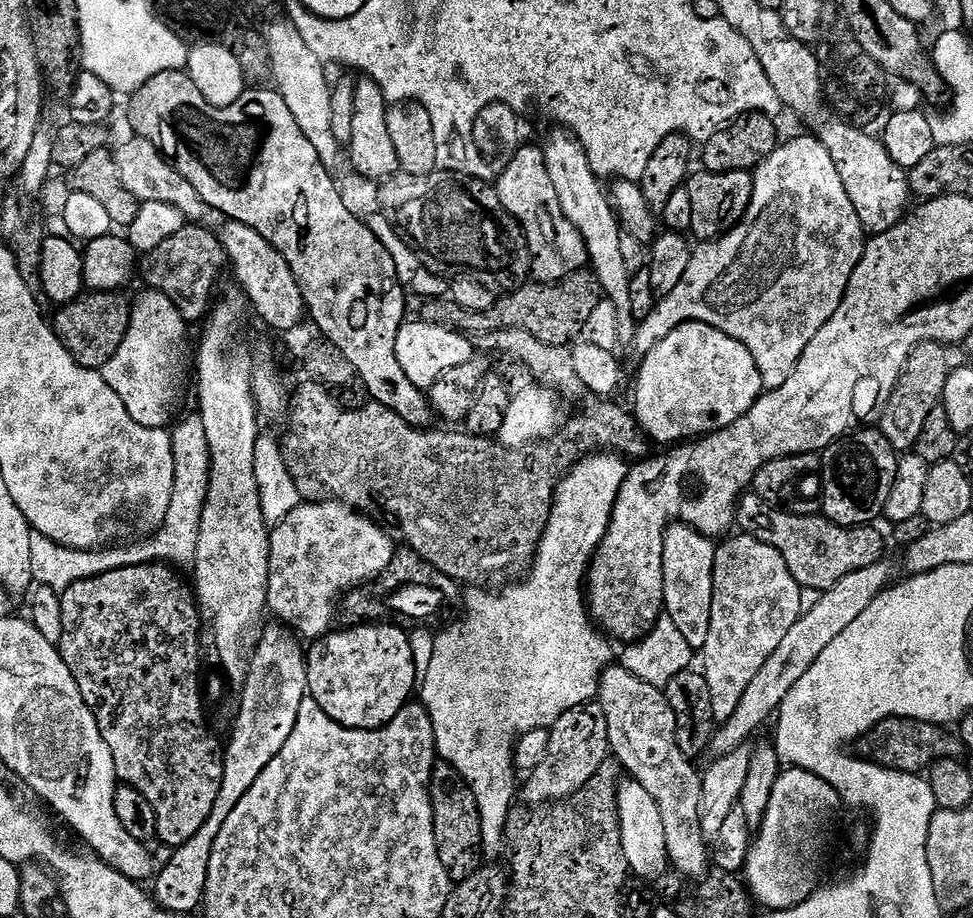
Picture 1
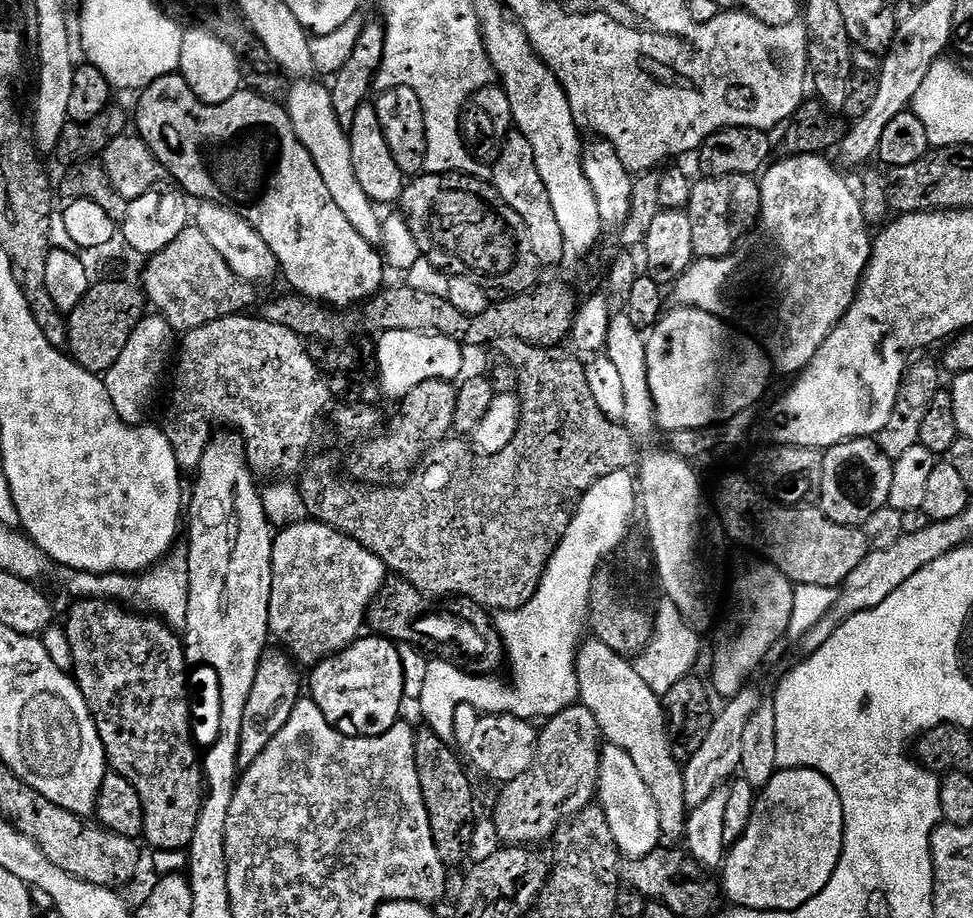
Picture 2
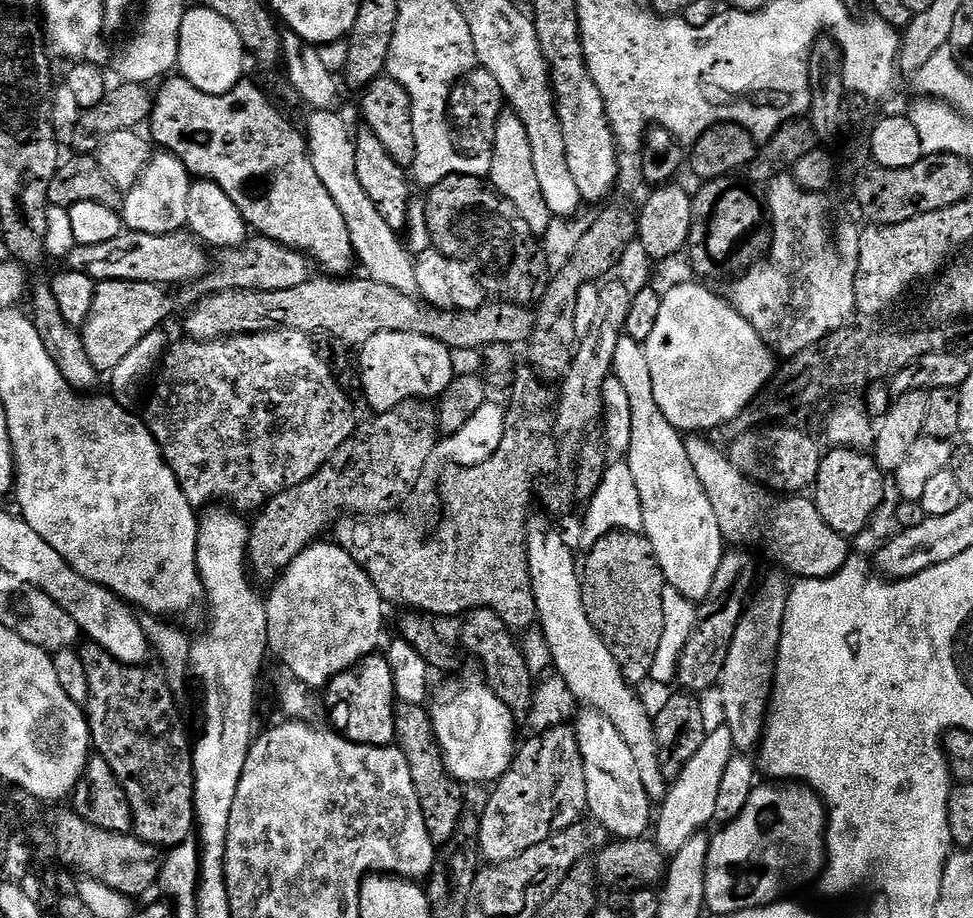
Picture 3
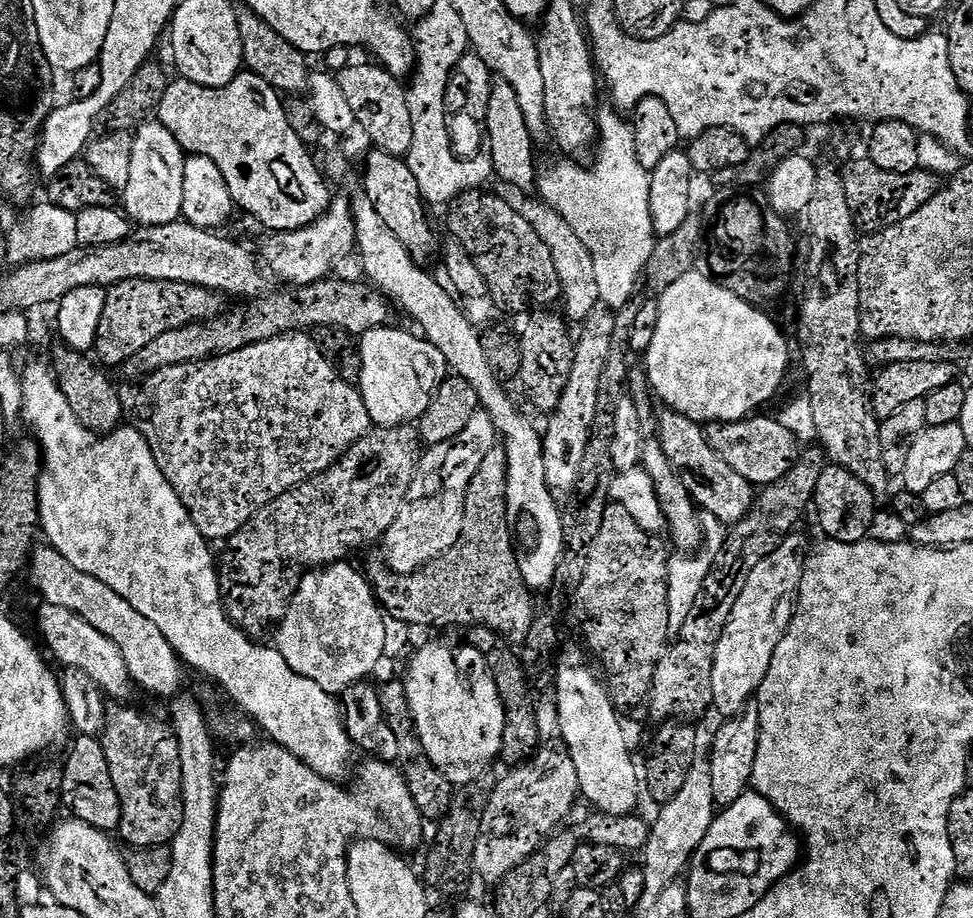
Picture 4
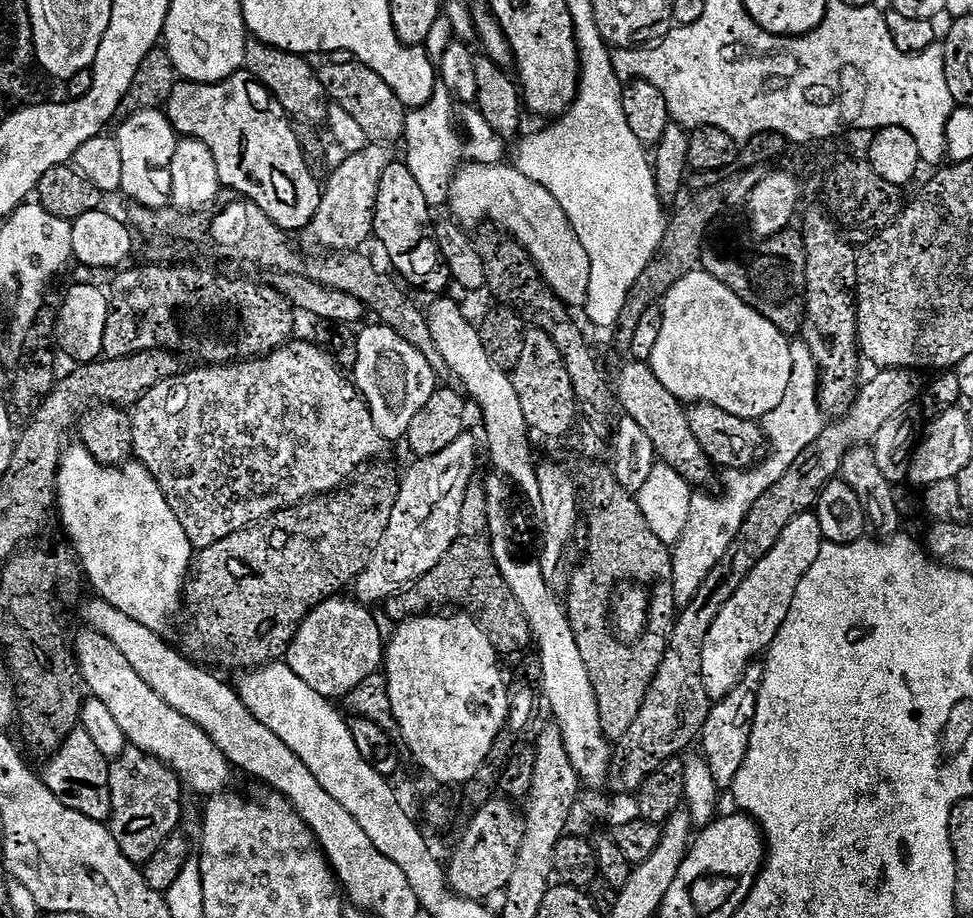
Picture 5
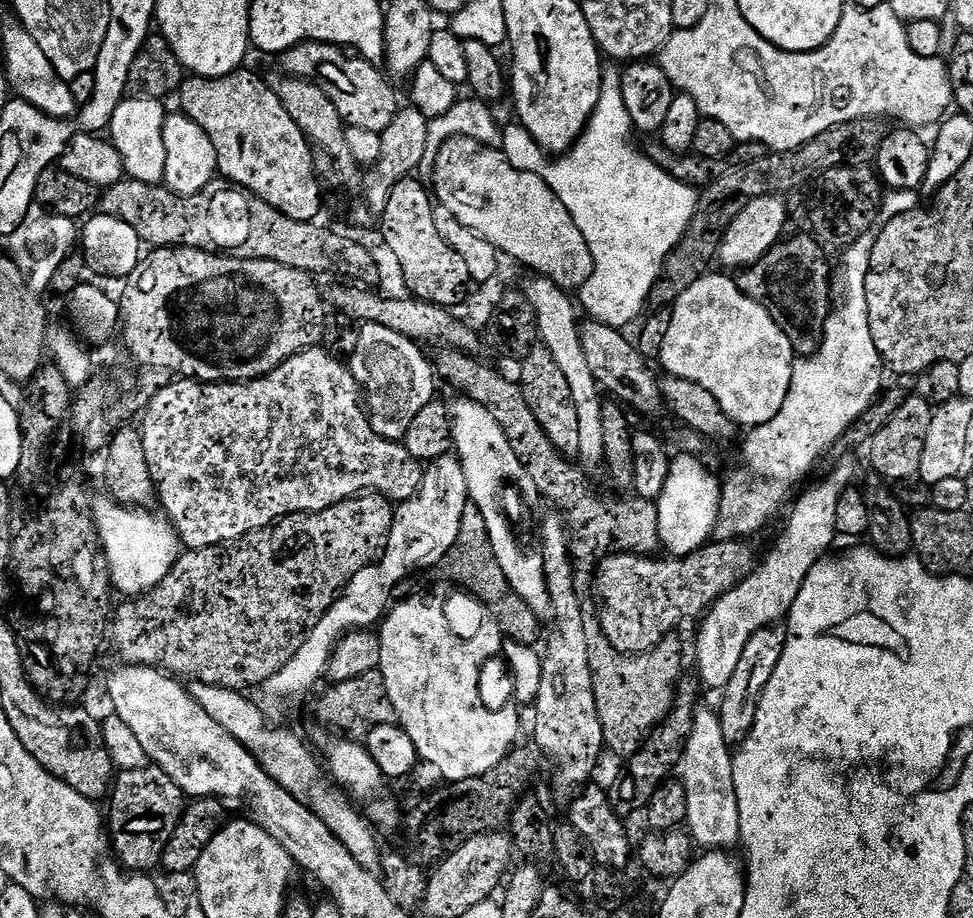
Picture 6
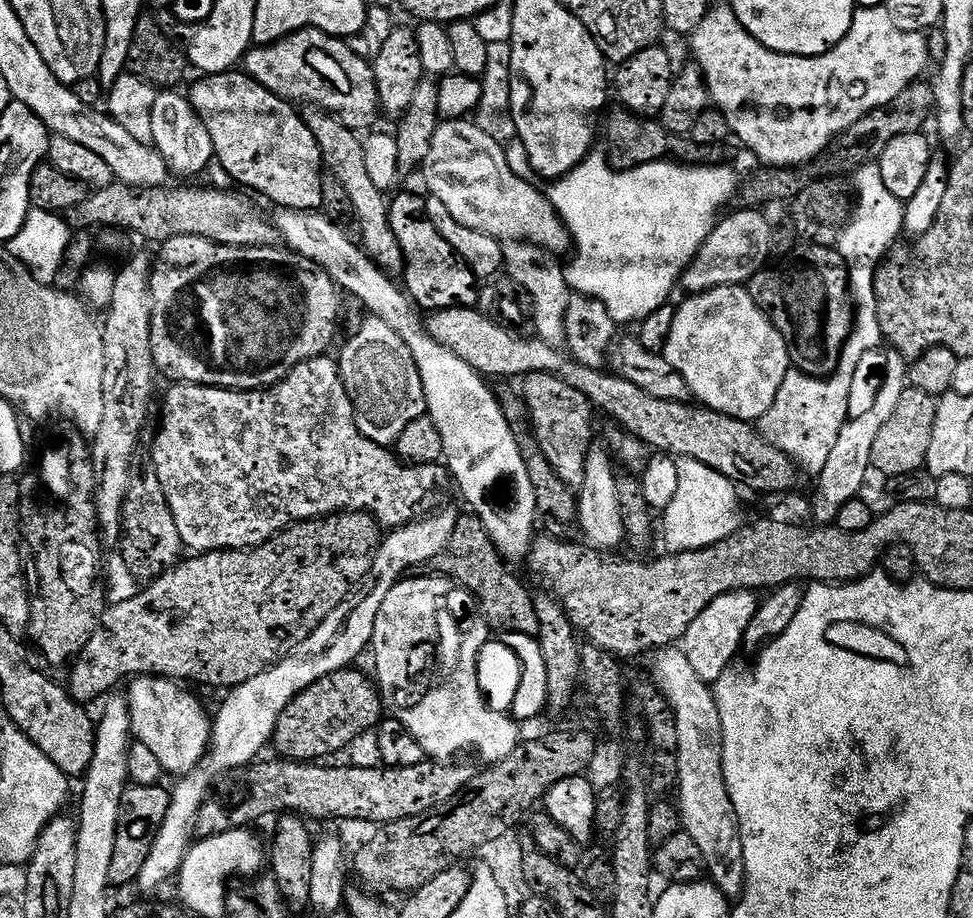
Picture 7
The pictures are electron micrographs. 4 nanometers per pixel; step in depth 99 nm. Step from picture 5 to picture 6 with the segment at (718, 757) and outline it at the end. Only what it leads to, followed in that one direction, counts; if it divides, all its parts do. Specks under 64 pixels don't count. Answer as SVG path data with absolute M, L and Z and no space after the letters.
M780 626L763 628L746 642L746 650L742 650L742 658L738 662L738 667L734 669L734 674L730 677L730 682L721 691L720 717L723 740L727 745L739 745L743 743L752 729L756 708L759 704L760 695L766 690L774 670L778 666L778 658L782 658L784 649L785 629Z

